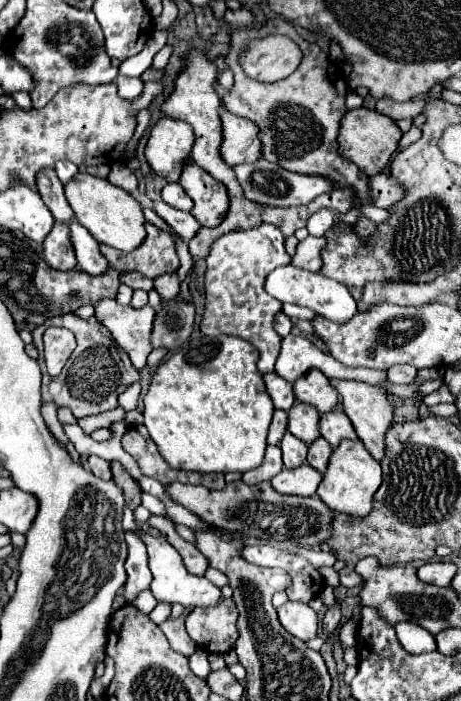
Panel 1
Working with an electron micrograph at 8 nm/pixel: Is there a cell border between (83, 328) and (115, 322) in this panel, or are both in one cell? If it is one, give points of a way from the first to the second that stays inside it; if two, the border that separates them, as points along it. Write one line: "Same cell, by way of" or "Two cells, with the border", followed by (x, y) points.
Two cells, with the border (94, 316), (97, 321), (100, 321), (109, 329), (116, 344), (125, 351), (129, 356), (130, 362), (139, 370)

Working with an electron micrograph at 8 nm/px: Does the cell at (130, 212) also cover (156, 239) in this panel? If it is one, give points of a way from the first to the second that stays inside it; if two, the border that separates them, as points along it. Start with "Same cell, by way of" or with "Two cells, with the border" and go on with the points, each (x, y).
Two cells, with the border (101, 245), (114, 247), (122, 252), (135, 251), (146, 239), (146, 222)

